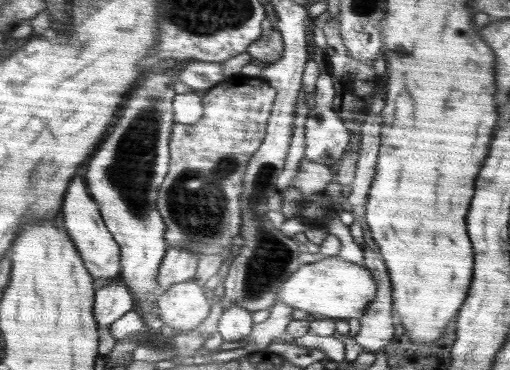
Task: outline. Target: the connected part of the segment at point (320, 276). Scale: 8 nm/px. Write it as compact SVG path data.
M326 257L317 262L300 264L276 290L276 300L284 301L295 309L315 312L330 319L349 320L362 318L377 291L372 271L365 265L340 259Z

